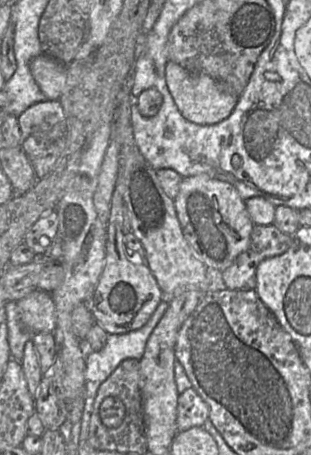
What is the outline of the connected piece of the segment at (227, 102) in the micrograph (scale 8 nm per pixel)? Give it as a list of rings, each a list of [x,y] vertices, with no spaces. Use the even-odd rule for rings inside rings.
[[[170,60],[165,66],[165,81],[182,116],[195,124],[213,125],[221,122],[230,116],[238,101],[238,97],[228,91],[226,84],[205,74],[189,72]]]

